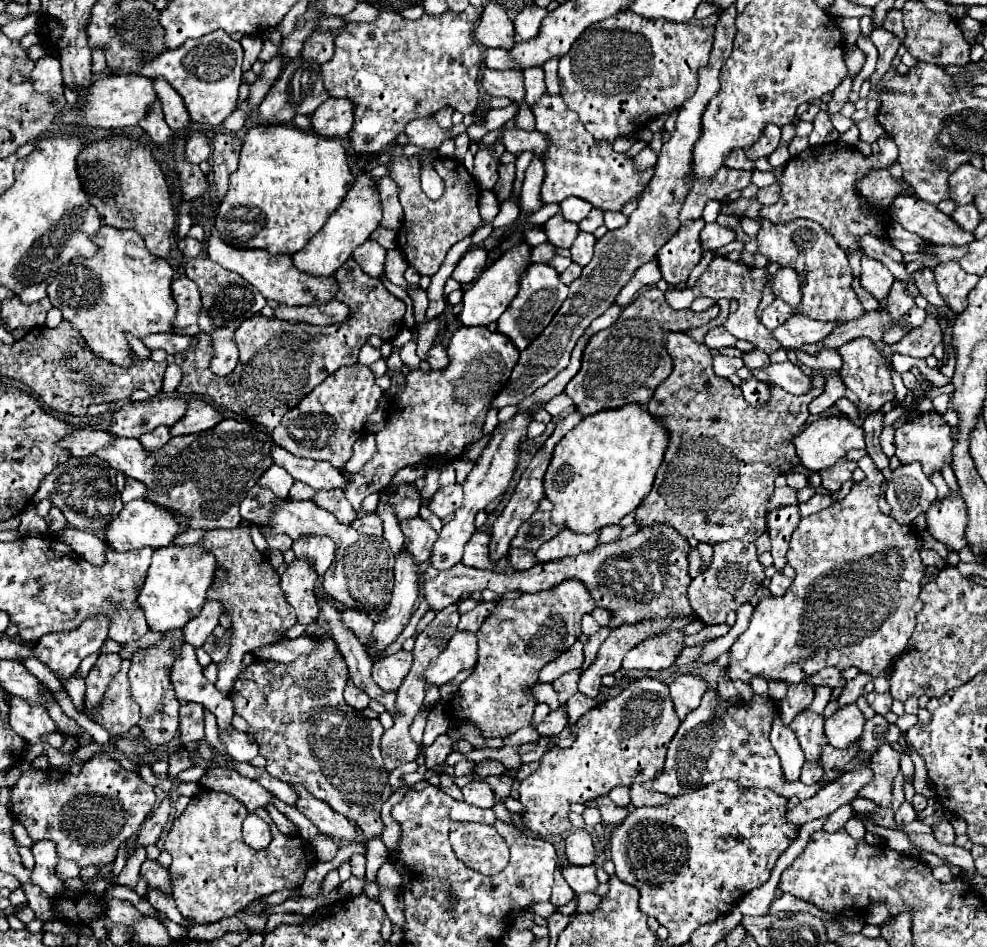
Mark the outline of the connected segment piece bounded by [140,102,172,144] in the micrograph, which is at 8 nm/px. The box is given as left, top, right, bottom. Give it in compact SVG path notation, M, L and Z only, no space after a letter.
M160 102L150 110L150 114L140 122L140 128L156 142L156 144L170 144L172 140L172 130L164 122L164 114L160 110Z

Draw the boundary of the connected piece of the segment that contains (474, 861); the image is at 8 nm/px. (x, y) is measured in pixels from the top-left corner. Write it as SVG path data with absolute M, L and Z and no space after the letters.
M454 822L450 844L456 858L480 874L498 874L508 864L508 844L492 826Z

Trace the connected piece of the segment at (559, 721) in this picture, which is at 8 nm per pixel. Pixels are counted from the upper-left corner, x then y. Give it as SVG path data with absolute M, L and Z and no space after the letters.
M560 706L558 710L552 710L546 716L546 720L540 726L536 726L536 730L542 736L554 736L554 734L560 734L566 724L568 724L568 712L566 712L566 706Z

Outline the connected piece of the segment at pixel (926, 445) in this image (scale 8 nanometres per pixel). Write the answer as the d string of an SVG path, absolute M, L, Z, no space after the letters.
M918 414L912 420L908 420L904 426L900 426L896 430L896 456L902 464L910 464L910 462L920 462L922 470L930 476L934 470L940 470L944 462L952 460L952 446L954 446L954 438L952 438L952 428L942 420L940 414L934 416L924 416Z

